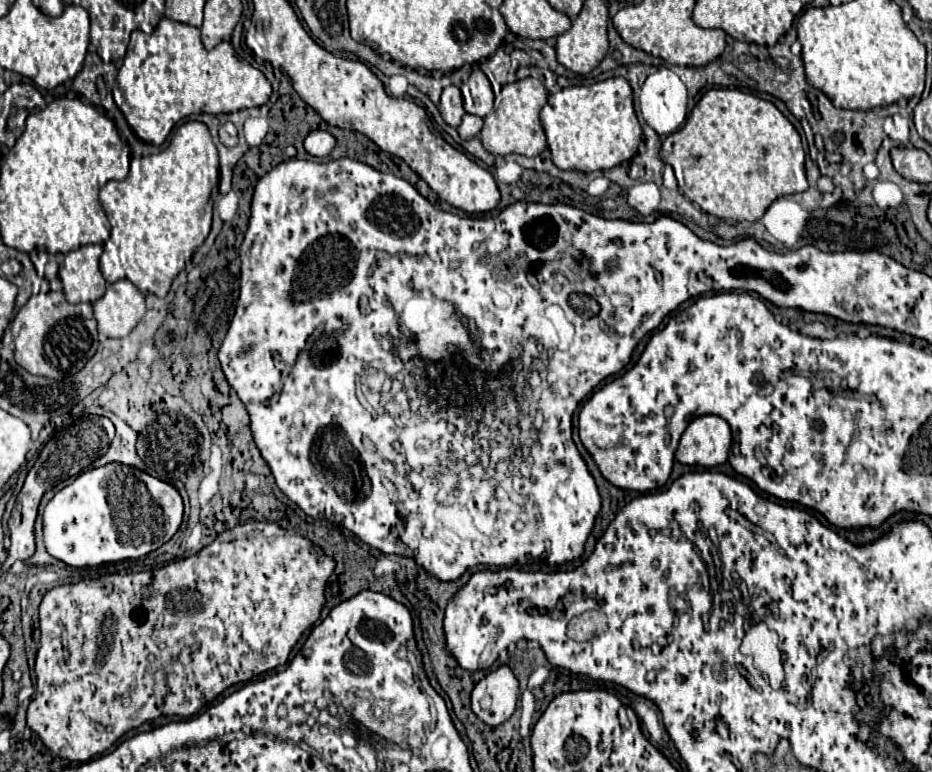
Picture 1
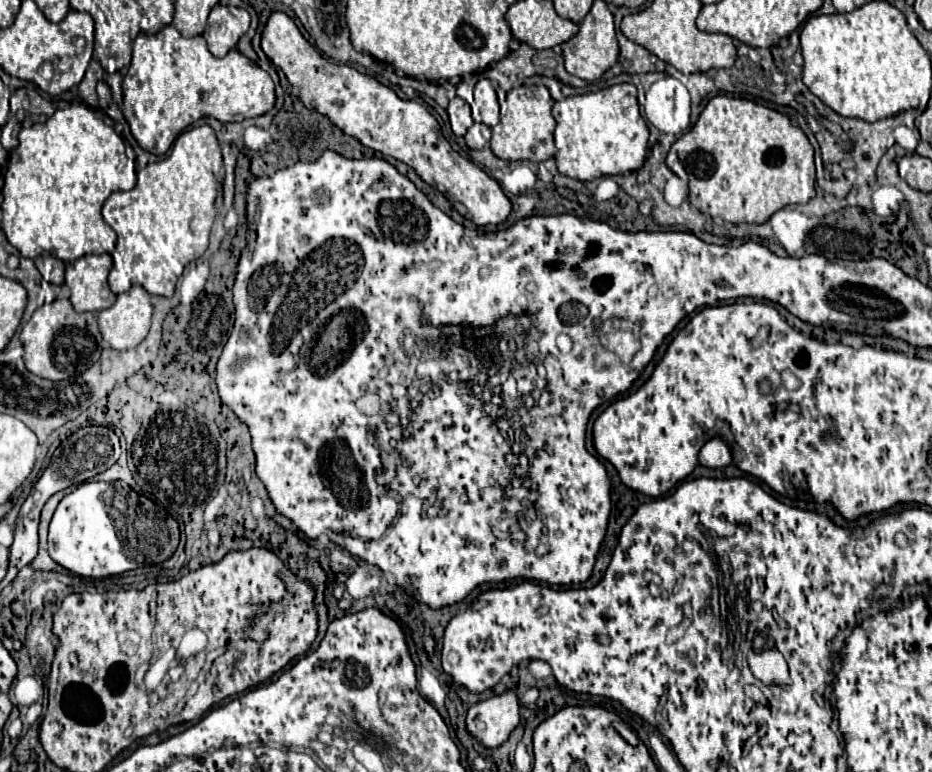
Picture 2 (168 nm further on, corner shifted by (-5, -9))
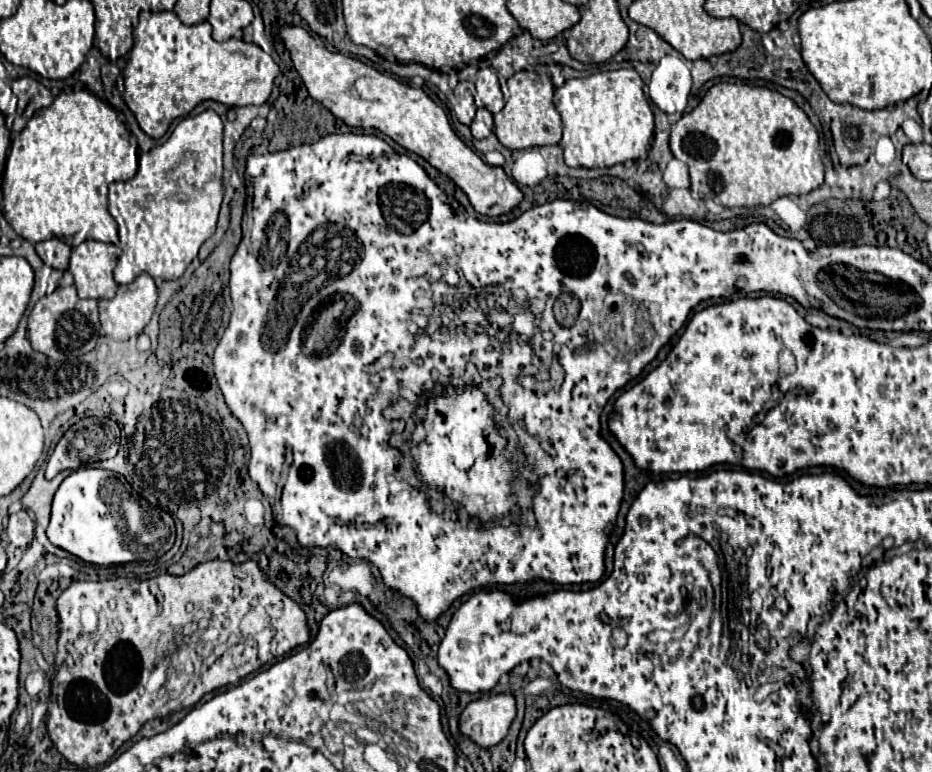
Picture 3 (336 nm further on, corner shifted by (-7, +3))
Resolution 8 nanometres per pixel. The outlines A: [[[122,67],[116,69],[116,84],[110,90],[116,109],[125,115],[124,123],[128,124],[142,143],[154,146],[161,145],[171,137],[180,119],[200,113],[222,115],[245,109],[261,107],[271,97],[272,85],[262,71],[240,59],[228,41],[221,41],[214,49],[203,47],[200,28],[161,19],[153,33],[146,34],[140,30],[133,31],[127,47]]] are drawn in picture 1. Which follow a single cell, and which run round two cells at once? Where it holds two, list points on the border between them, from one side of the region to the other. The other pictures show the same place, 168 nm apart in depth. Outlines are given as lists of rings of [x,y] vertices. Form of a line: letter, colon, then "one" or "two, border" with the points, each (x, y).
A: one

